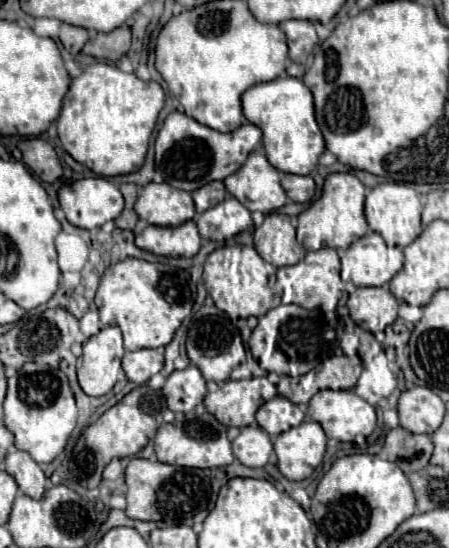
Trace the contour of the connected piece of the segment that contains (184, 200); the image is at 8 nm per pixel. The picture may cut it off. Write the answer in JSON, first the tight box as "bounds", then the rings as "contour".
{"bounds":[135,182,195,226],"contour":[[[167,182],[147,184],[137,202],[135,212],[141,220],[155,226],[179,226],[195,216],[195,204],[189,192],[171,188]]]}

